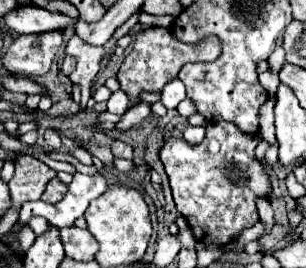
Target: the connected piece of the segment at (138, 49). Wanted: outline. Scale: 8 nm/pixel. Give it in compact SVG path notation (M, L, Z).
M145 28L135 34L133 50L125 56L125 60L117 72L117 80L121 84L121 90L131 100L131 104L137 104L141 94L145 94L145 92L161 92L161 88L169 80L177 78L179 70L187 62L213 60L213 58L217 58L219 52L221 50L219 50L217 38L207 38L205 42L201 42L201 46L189 46L189 44L177 40L169 28Z

